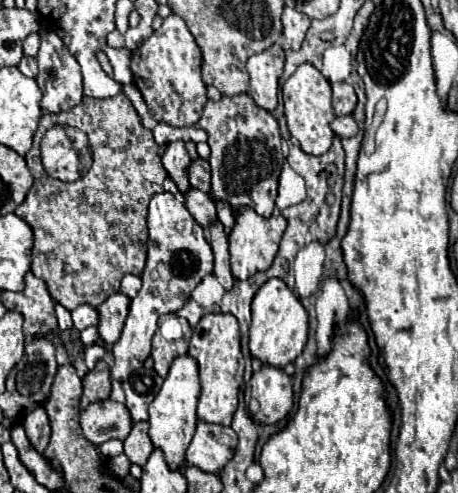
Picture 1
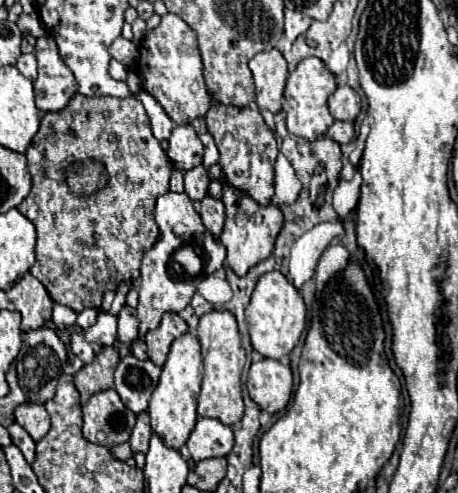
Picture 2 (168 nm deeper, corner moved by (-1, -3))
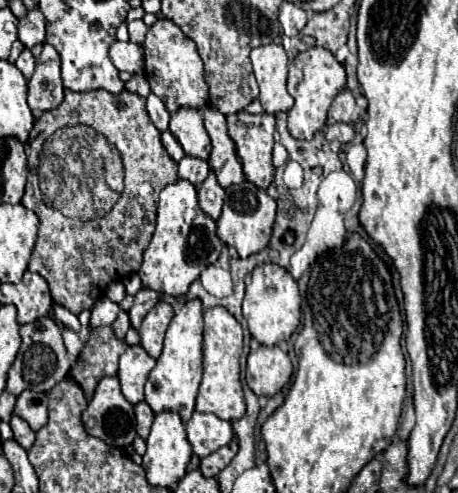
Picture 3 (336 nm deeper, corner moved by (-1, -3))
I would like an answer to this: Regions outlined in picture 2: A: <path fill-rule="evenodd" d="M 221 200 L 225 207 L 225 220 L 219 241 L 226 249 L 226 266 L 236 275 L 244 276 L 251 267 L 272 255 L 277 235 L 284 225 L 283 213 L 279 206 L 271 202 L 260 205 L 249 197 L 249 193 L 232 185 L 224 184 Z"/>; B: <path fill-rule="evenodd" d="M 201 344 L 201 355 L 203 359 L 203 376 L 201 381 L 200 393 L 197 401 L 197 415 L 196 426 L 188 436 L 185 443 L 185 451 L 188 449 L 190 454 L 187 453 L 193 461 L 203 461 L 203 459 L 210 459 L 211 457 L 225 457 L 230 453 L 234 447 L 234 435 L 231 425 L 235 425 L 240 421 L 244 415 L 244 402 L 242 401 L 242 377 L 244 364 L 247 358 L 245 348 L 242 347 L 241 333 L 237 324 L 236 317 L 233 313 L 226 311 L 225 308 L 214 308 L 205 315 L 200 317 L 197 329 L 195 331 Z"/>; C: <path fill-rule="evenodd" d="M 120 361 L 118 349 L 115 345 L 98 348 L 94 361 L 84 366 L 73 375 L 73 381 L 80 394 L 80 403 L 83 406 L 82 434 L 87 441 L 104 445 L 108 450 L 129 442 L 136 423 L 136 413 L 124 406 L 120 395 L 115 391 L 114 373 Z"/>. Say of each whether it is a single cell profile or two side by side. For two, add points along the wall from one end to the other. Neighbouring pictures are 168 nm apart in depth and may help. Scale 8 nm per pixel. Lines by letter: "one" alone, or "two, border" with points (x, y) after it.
A: one
B: two, border (199, 417), (209, 416), (221, 420), (230, 426)
C: two, border (114, 388), (105, 388), (96, 392), (83, 406)

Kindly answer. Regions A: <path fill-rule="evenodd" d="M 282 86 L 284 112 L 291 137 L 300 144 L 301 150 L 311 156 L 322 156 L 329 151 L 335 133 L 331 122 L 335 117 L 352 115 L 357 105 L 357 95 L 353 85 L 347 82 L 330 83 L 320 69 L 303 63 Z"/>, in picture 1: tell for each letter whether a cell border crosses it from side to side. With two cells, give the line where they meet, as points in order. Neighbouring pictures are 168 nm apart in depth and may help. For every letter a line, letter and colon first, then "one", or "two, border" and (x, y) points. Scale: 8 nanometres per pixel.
A: two, border (332, 83), (331, 106), (336, 116)

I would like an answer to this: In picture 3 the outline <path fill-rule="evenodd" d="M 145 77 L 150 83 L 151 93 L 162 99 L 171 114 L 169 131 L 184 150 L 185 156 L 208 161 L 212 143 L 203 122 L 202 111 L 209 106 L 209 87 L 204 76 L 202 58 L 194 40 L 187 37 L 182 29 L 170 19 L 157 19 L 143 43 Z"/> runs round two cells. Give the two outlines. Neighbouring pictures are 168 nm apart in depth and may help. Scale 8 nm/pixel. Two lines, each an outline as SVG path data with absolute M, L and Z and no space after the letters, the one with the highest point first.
M157 19L143 43L145 58L145 77L150 83L151 93L162 99L169 114L188 107L204 110L209 106L209 87L204 76L202 58L194 40L187 37L182 29L170 19Z
M188 107L178 109L171 114L169 131L181 145L185 156L208 161L212 143L206 132L201 110Z

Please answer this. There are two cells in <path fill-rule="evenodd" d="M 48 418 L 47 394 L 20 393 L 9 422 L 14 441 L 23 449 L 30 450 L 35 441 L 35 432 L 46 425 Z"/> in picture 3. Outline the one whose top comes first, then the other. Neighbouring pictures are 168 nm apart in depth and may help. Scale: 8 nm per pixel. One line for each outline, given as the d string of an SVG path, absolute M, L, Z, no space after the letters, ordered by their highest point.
M23 391L17 397L13 414L26 421L30 429L37 432L48 422L47 394Z
M11 414L9 424L13 431L14 441L16 441L18 445L21 445L23 449L30 450L35 441L35 432L30 429L28 423L20 419L20 417Z

